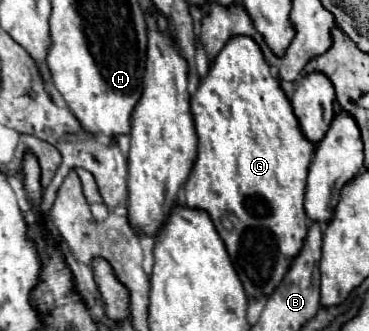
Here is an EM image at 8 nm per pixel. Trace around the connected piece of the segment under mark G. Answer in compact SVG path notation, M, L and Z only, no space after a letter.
M245 35L231 37L211 61L207 75L201 77L197 91L191 97L191 111L197 131L197 157L183 185L185 203L191 209L205 209L211 215L247 297L269 297L281 283L285 269L289 269L289 261L297 257L297 249L301 249L309 227L303 195L307 169L313 157L313 143L303 135L291 101L285 95L281 81L271 73L259 45Z

